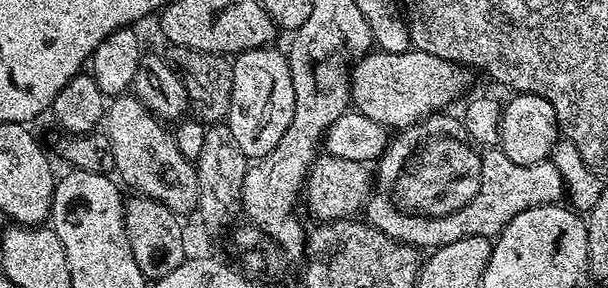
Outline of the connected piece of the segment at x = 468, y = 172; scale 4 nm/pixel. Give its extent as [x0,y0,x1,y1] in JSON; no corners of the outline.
[362,112,565,251]

